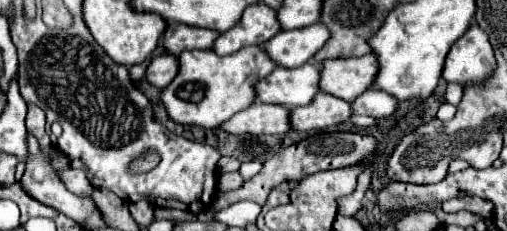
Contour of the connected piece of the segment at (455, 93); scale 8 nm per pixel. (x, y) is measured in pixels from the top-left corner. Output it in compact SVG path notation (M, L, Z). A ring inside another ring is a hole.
M448 83L446 87L446 101L452 105L458 105L458 101L462 99L462 85L460 83Z

